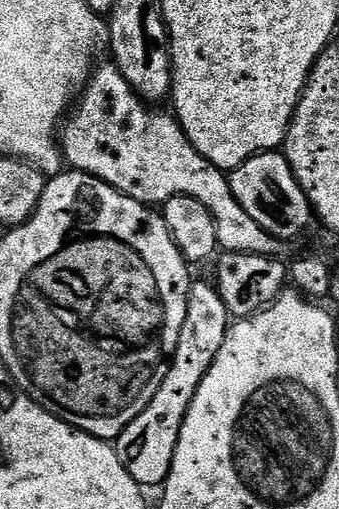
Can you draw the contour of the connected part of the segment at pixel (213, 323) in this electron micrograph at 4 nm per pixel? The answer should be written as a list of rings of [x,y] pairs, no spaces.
[[[194,281],[189,287],[187,312],[183,328],[179,332],[177,347],[169,363],[169,371],[159,384],[159,392],[147,404],[147,408],[138,418],[131,420],[127,428],[115,440],[115,449],[123,468],[143,488],[160,487],[169,475],[175,444],[179,440],[181,425],[189,410],[191,400],[203,376],[209,371],[225,334],[229,331],[231,316],[219,296],[216,285]]]

